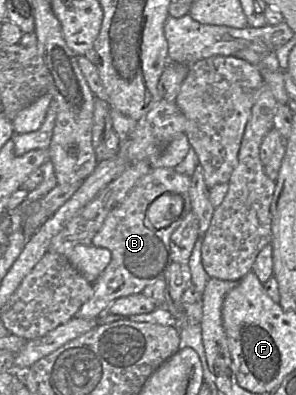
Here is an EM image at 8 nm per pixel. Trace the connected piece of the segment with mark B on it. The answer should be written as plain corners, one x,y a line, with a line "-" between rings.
174,167
150,168
110,211
102,227
91,241
93,246
110,251
110,262
93,284
92,296
76,312
75,317
98,318
115,299
142,293
146,286
163,278
167,267
172,262
170,257
171,235
179,227
182,218
178,218
168,227
155,228
147,219
146,211
157,197
169,192
181,195
185,200
185,213
191,212
188,197
191,184
191,176
178,173

